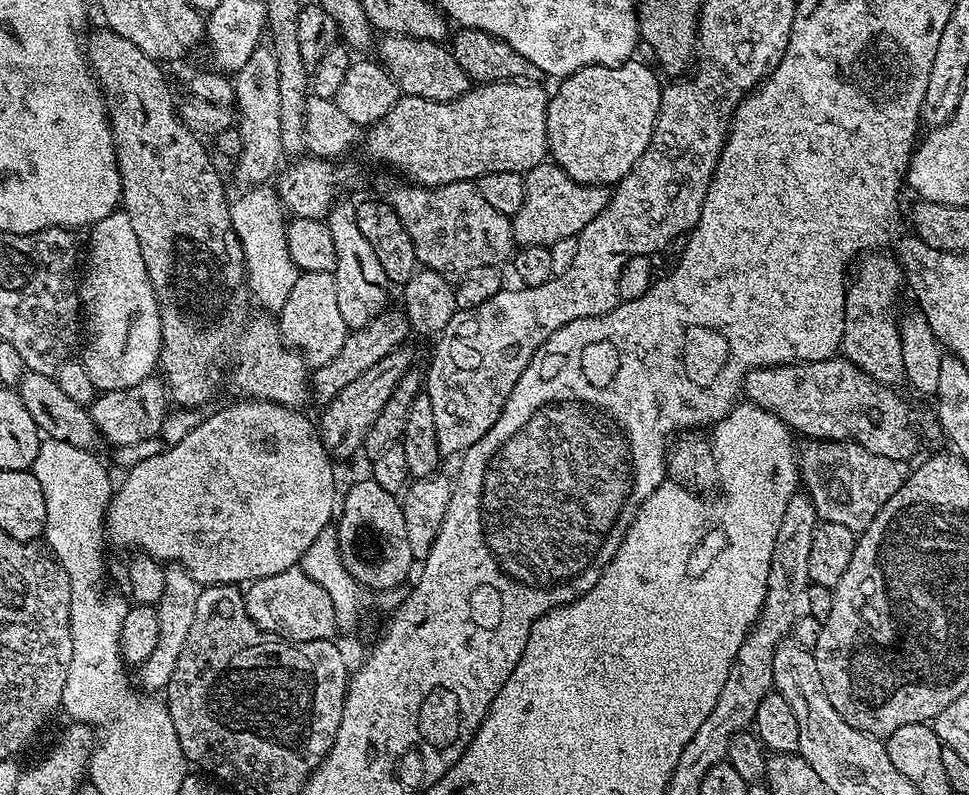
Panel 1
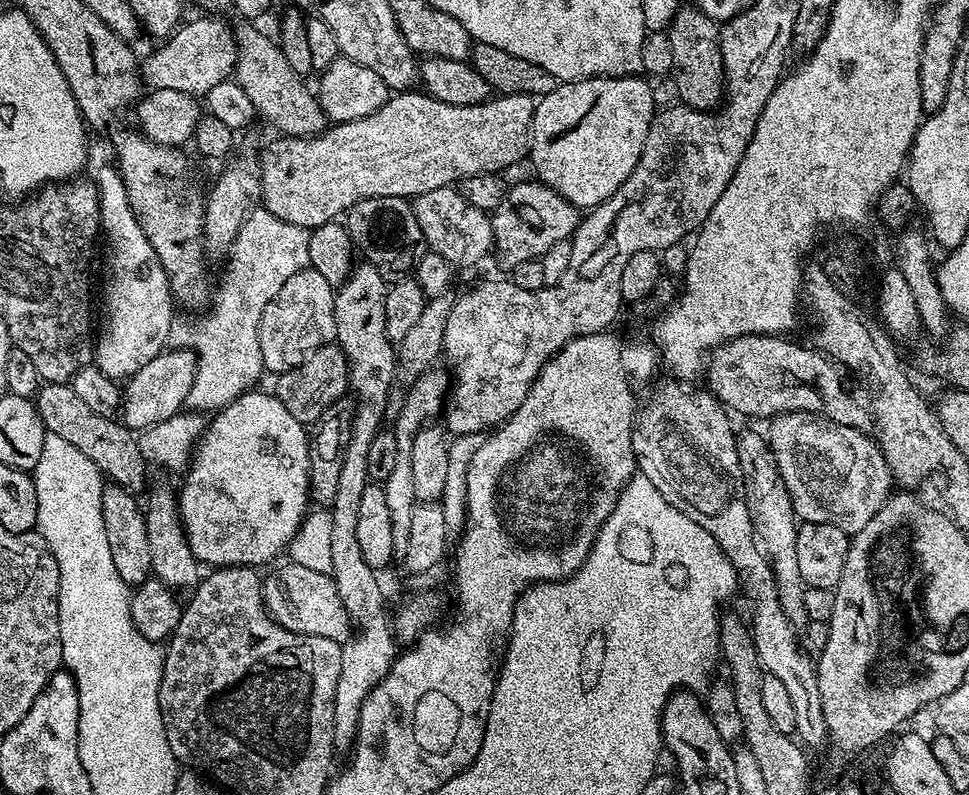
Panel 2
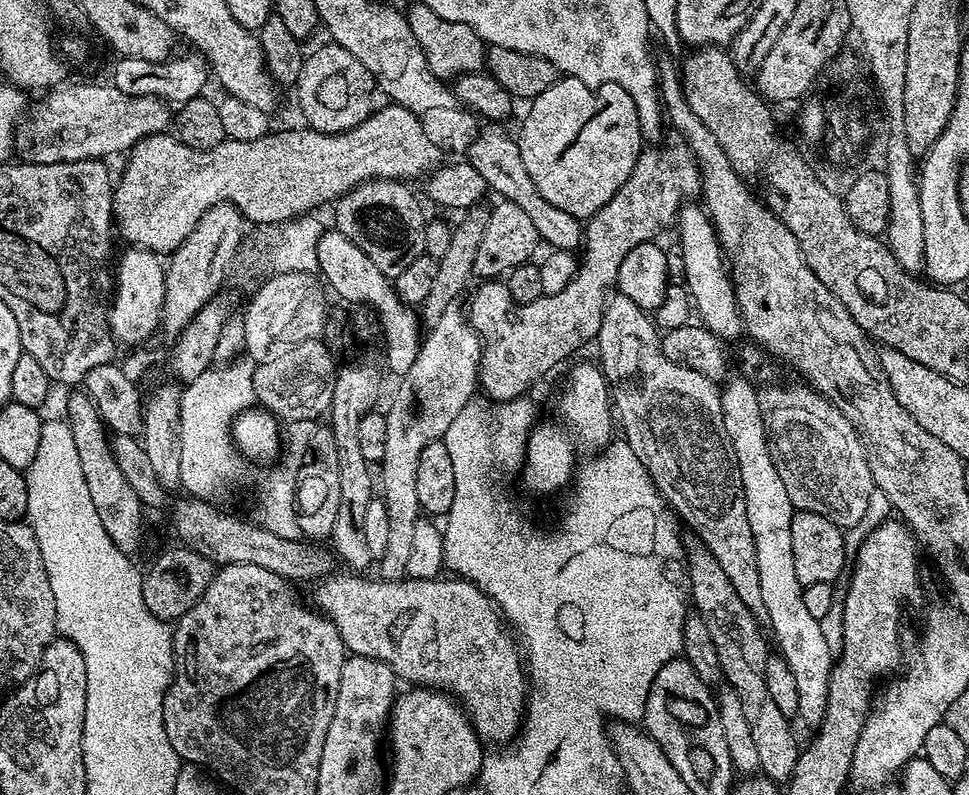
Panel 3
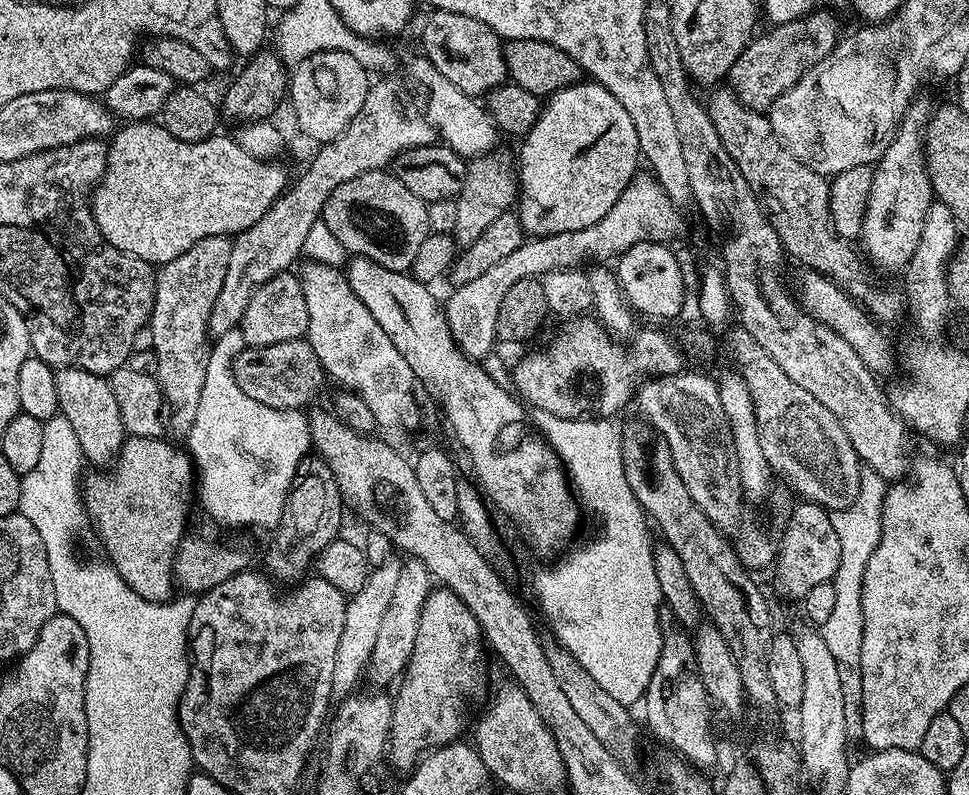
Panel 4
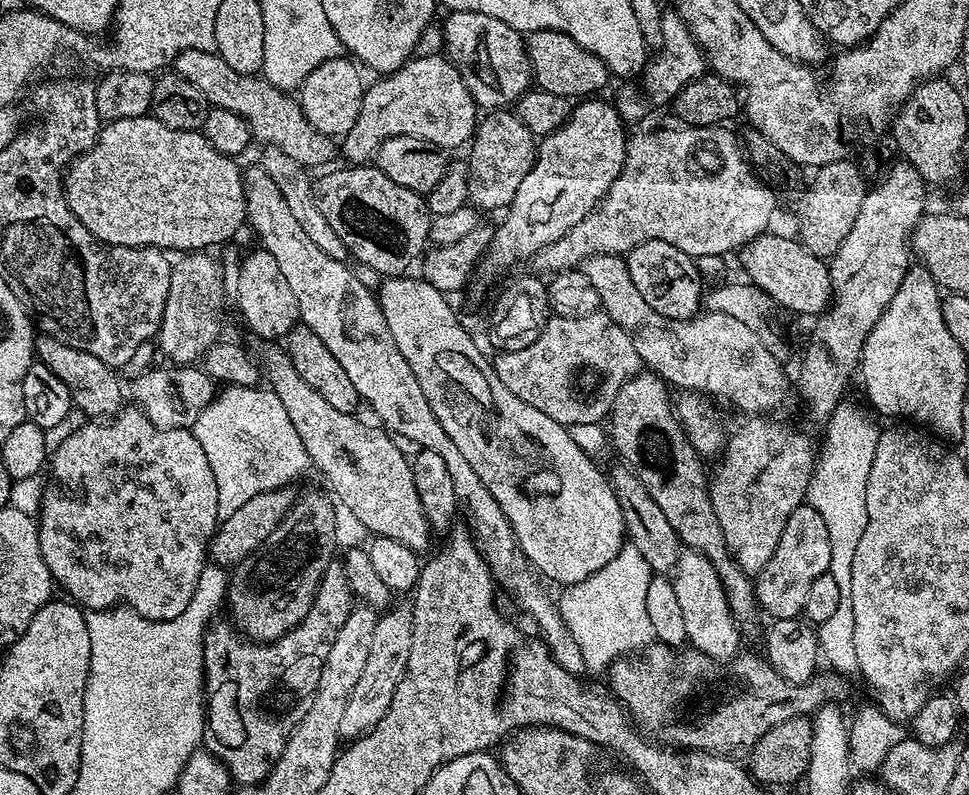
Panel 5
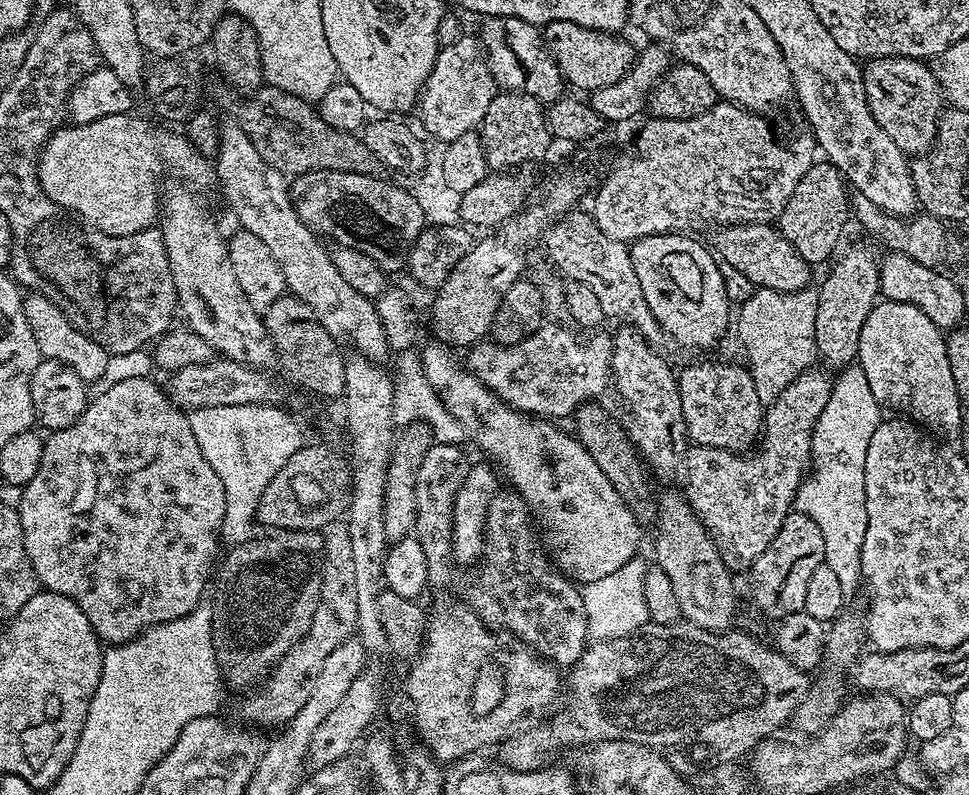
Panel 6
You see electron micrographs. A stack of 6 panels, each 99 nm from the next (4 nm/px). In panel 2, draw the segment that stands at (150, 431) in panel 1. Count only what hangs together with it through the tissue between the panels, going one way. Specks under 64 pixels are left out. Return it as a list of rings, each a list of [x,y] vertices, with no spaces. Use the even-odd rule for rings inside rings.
[[[188,348],[159,352],[142,370],[129,376],[122,388],[122,422],[127,428],[143,430],[176,415],[187,405],[187,395],[194,385],[196,353]]]

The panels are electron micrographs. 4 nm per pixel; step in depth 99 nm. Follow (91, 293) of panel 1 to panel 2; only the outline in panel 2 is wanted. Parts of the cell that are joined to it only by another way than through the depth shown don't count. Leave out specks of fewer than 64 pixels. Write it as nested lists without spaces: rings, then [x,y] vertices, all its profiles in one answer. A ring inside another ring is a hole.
[[[106,138],[93,143],[90,148],[90,173],[100,193],[100,230],[106,237],[112,239],[112,277],[108,280],[108,321],[104,329],[99,329],[94,340],[94,363],[97,368],[117,382],[127,381],[150,358],[165,351],[166,334],[169,333],[171,318],[174,313],[174,301],[170,282],[162,262],[158,262],[158,254],[154,254],[154,246],[150,246],[150,238],[142,230],[134,210],[130,206],[130,194],[126,194],[124,179],[120,176],[120,169],[114,159],[112,144]]]

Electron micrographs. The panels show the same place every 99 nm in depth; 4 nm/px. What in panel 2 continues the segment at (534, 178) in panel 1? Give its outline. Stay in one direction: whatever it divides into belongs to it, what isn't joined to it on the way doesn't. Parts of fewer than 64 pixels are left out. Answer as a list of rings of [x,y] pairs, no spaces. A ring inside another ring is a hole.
[[[533,182],[528,188],[528,200],[512,200],[505,198],[491,213],[494,230],[494,260],[510,270],[521,262],[539,260],[554,246],[554,242],[569,239],[582,219],[581,209],[574,207],[562,194],[558,194],[545,184]]]

